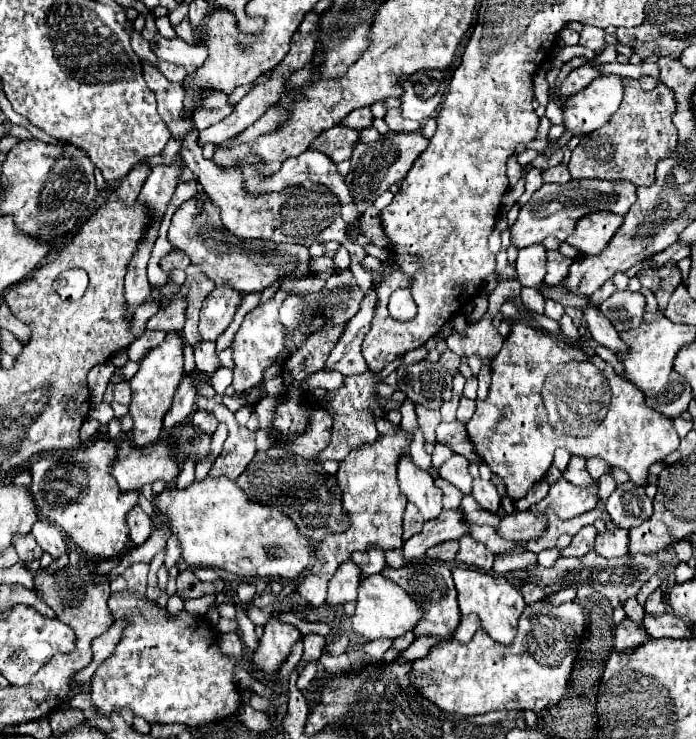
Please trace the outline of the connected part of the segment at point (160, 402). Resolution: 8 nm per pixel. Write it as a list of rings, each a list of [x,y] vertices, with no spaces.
[[[179,331],[167,333],[165,345],[157,345],[147,351],[147,355],[141,359],[141,367],[135,373],[135,377],[129,381],[133,389],[133,401],[129,405],[129,413],[133,417],[133,443],[137,447],[145,447],[159,439],[163,431],[163,417],[171,407],[173,395],[181,383],[183,377],[183,337]]]

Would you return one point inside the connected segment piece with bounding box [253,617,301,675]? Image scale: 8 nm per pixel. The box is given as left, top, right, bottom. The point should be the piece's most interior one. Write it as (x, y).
(278, 639)

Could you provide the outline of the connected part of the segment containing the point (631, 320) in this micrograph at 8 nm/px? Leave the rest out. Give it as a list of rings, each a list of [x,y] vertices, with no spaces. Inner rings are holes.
[[[615,291],[607,301],[599,305],[599,309],[613,323],[613,327],[623,333],[641,325],[645,315],[645,297],[643,293]]]

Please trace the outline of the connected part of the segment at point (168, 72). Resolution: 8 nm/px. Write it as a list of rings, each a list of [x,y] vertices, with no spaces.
[[[159,61],[157,67],[159,67],[159,71],[161,71],[169,81],[181,83],[181,81],[185,79],[185,75],[187,75],[187,71],[181,69],[181,65],[173,65],[173,63],[167,63],[167,61]]]

